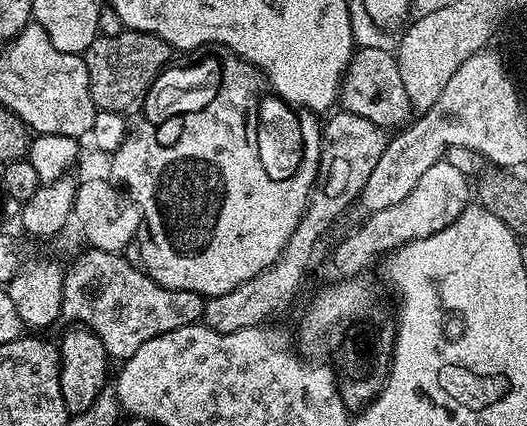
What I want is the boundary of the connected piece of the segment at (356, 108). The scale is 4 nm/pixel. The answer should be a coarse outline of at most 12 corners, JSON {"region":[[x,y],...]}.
{"region":[[356,48],[339,84],[352,118],[390,130],[412,116],[396,54]]}

